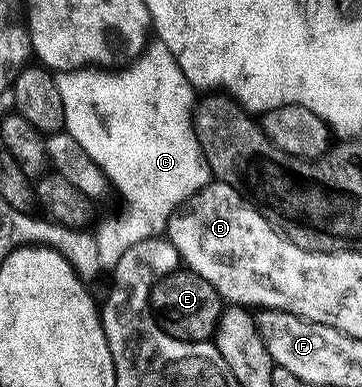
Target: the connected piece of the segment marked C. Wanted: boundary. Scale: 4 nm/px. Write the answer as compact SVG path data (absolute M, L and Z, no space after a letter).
M154 40L133 61L123 66L126 66L123 70L118 70L119 68L81 68L67 70L57 75L60 100L64 100L65 133L71 134L76 140L76 144L80 144L80 148L84 148L84 152L88 152L92 156L92 160L96 160L99 168L105 172L109 183L118 188L127 204L130 205L130 222L117 222L116 219L110 218L102 227L99 225L94 234L100 252L100 264L103 271L106 272L113 271L115 264L120 260L120 256L124 252L128 252L128 248L132 248L132 244L140 244L140 240L159 237L165 231L166 221L170 219L170 215L185 204L193 194L204 189L207 182L211 181L212 178L210 166L207 164L205 156L202 155L202 146L198 142L198 137L194 131L194 108L196 105L194 94L196 95L196 90L184 76L180 64L172 56L172 52L162 42Z

